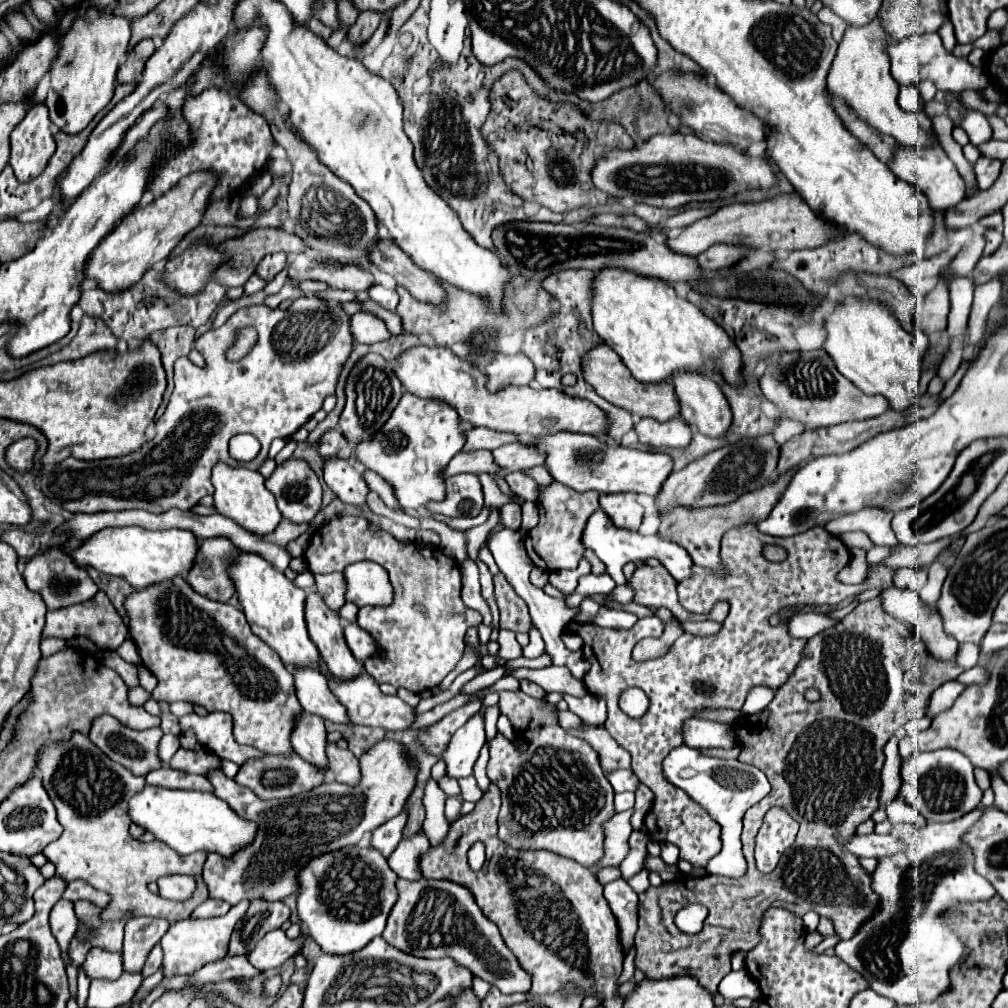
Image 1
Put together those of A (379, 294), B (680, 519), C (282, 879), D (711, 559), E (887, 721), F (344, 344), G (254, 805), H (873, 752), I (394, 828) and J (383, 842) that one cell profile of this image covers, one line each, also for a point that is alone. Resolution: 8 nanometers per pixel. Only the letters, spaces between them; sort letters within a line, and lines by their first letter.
A
B D
C G
E H
F
I J

